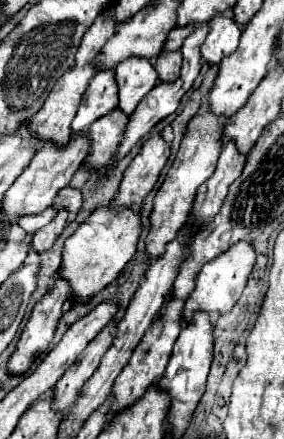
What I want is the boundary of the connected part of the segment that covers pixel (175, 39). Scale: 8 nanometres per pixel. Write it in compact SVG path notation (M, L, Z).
M176 26L172 28L172 32L168 34L168 40L164 44L164 50L178 50L182 46L182 42L186 40L186 36L190 36L190 32L194 32L194 26Z

